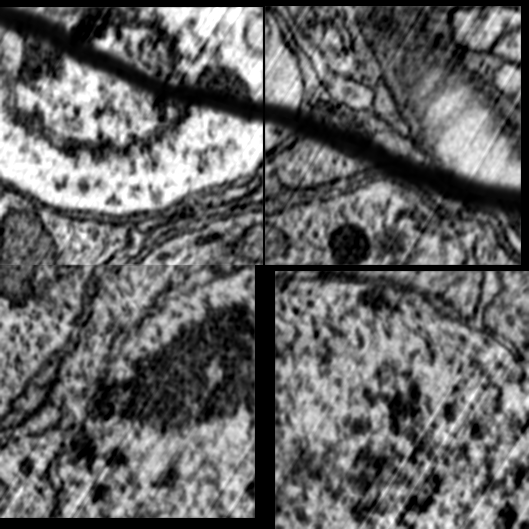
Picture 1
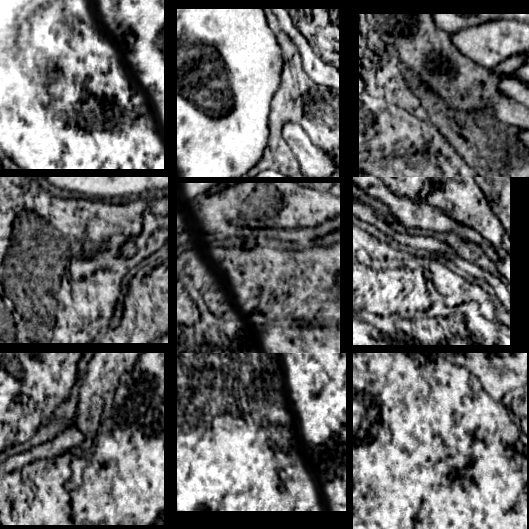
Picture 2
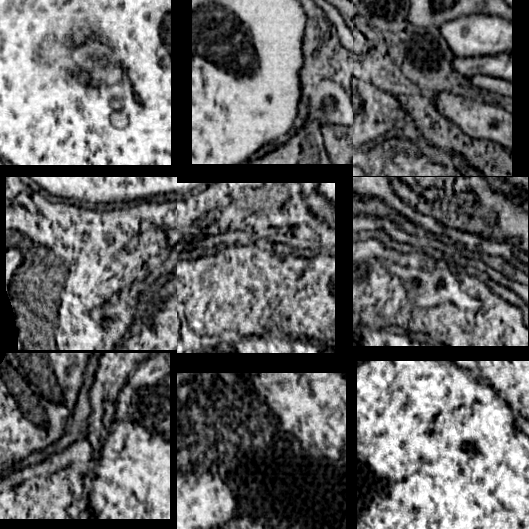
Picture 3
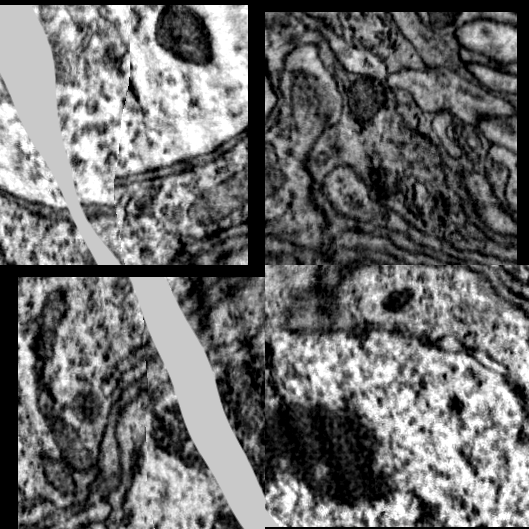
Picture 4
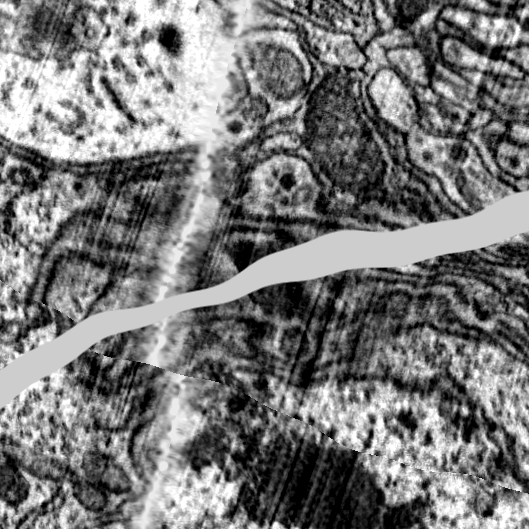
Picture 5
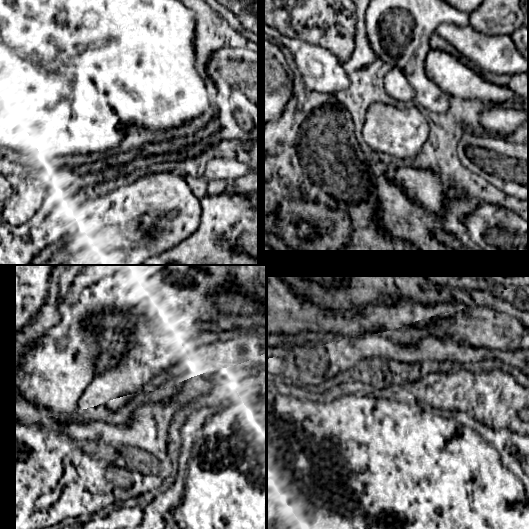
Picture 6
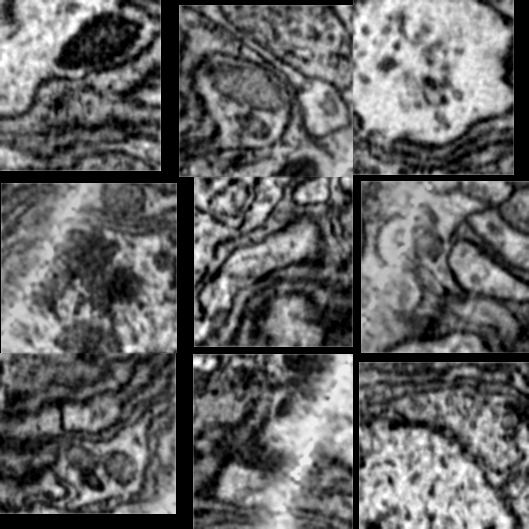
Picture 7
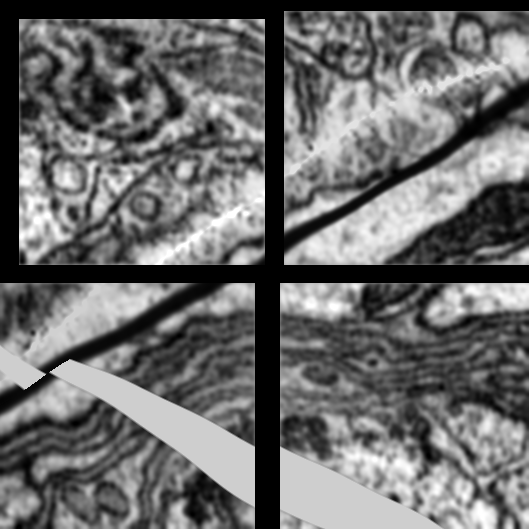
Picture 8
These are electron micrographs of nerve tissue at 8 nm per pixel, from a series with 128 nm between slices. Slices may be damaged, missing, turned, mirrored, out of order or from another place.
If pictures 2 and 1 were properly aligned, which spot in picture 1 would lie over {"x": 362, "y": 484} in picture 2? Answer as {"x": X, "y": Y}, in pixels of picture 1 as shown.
{"x": 395, "y": 476}

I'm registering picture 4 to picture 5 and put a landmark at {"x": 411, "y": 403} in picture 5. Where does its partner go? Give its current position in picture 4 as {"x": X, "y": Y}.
{"x": 432, "y": 381}

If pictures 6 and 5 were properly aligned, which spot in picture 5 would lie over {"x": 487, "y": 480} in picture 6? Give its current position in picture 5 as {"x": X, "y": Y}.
{"x": 496, "y": 493}

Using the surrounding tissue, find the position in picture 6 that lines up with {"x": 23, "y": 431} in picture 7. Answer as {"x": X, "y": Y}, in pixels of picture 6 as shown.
{"x": 62, "y": 439}

